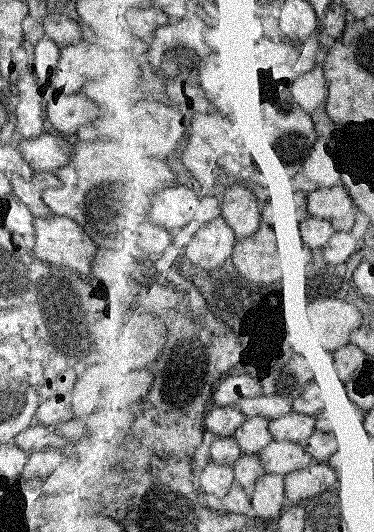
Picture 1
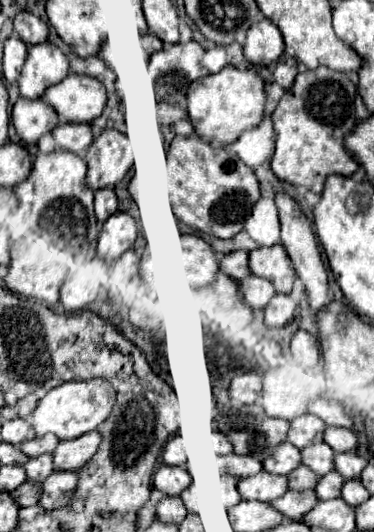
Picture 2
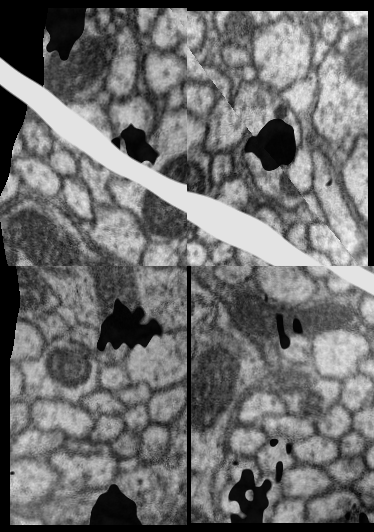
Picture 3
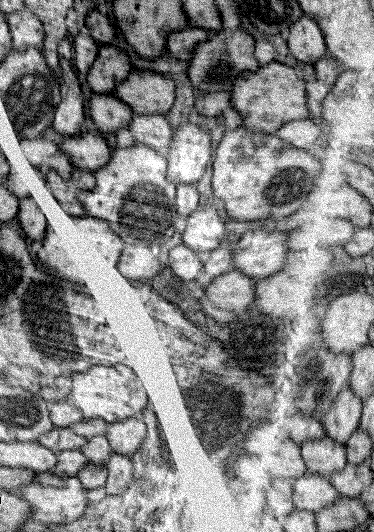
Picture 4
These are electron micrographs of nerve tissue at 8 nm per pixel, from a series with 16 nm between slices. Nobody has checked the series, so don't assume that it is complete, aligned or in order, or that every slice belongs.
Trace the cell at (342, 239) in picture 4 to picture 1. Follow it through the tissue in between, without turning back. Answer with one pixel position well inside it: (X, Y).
(316, 232)

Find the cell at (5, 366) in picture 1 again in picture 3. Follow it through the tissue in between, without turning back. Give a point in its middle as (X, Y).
(50, 326)

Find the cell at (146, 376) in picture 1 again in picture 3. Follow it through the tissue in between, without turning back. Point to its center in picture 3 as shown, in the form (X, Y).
(164, 407)

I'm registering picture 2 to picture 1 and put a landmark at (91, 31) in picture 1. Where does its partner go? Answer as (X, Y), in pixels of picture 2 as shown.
(57, 33)

